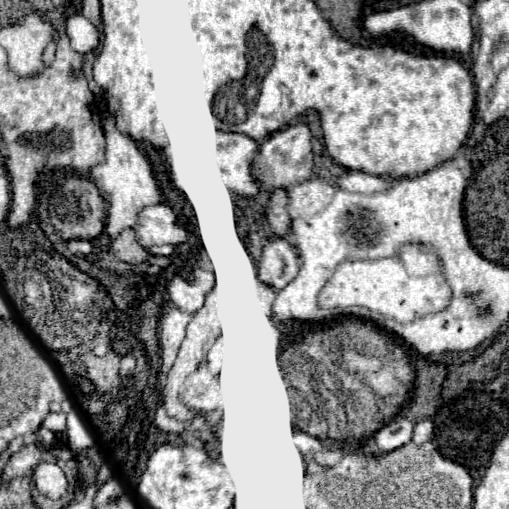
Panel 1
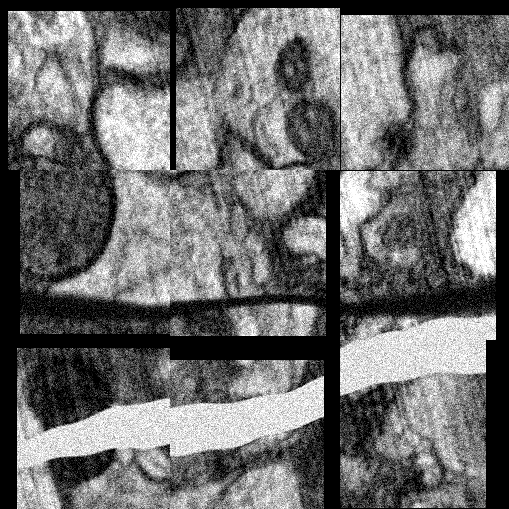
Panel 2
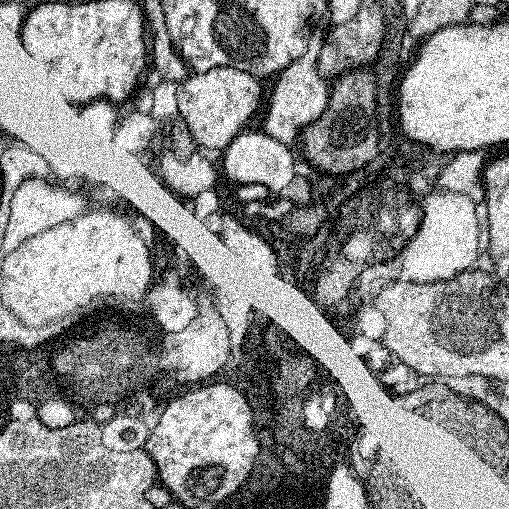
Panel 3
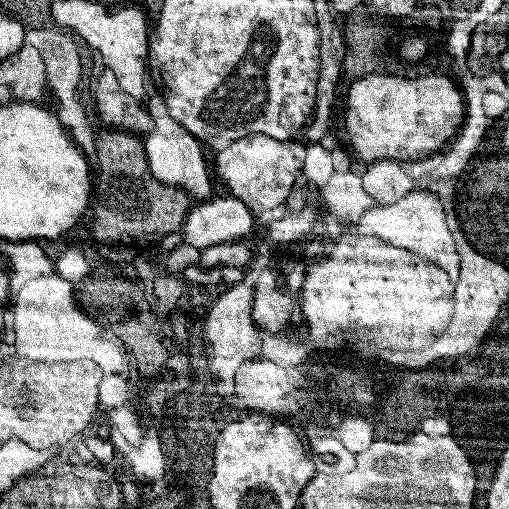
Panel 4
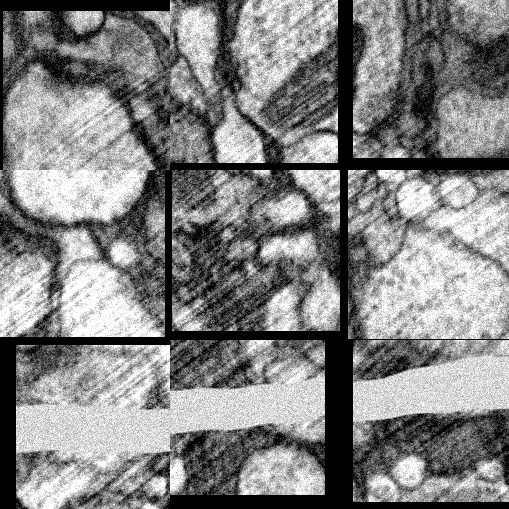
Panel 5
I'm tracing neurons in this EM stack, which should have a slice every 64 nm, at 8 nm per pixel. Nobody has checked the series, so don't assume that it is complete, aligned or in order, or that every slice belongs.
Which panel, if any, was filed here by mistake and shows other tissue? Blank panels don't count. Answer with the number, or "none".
none

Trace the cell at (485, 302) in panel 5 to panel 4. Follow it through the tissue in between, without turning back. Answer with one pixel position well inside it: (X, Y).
(384, 295)

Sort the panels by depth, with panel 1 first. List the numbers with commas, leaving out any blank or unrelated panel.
1, 2, 3, 4, 5

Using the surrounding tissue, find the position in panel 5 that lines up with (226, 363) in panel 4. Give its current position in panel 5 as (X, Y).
(257, 350)

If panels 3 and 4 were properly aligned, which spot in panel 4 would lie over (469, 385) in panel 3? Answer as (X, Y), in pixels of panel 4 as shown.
(27, 463)

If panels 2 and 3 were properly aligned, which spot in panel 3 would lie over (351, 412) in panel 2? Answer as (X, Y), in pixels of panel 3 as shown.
(296, 351)

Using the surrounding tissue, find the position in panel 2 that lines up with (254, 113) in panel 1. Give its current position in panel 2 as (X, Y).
(289, 139)

